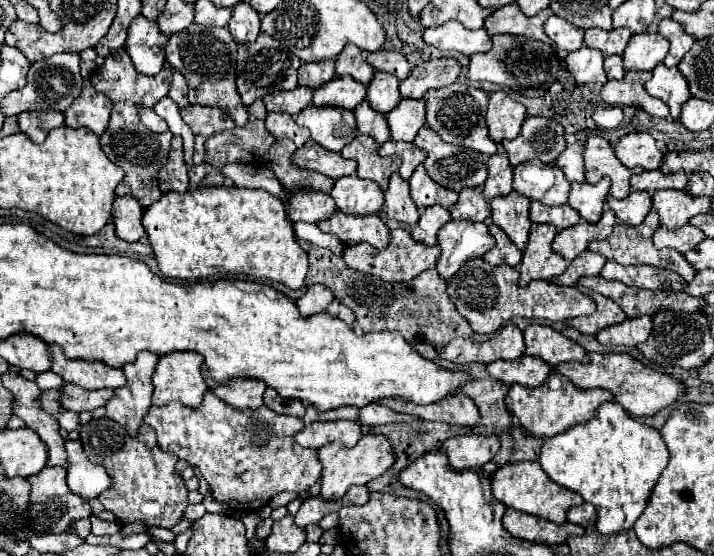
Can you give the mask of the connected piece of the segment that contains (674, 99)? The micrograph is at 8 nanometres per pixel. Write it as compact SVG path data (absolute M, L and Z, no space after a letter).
M663 63L653 69L653 77L645 83L645 89L651 93L651 97L659 97L669 105L673 119L679 119L681 105L691 97L687 79L679 73L679 69L665 67Z

